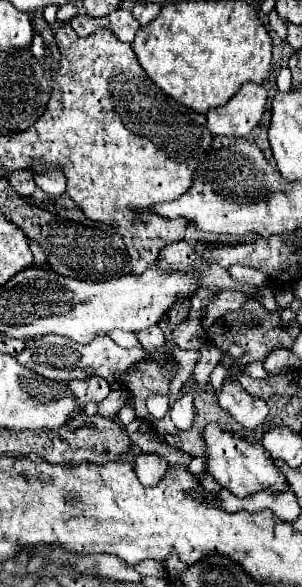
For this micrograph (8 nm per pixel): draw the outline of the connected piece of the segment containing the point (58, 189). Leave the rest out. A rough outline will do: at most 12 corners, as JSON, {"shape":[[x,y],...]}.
{"shape":[[61,172],[35,174],[35,184],[51,194],[65,194]]}

